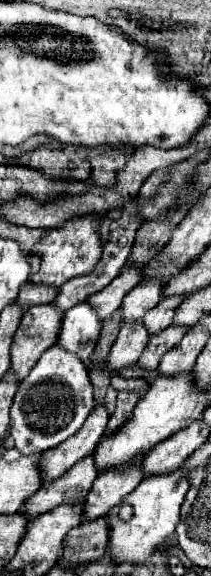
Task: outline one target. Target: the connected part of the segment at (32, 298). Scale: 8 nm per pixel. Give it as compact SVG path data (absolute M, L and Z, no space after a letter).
M22 285L20 293L18 293L18 303L28 309L32 305L46 305L50 301L54 301L54 293L58 293L58 289L46 289L46 285Z

